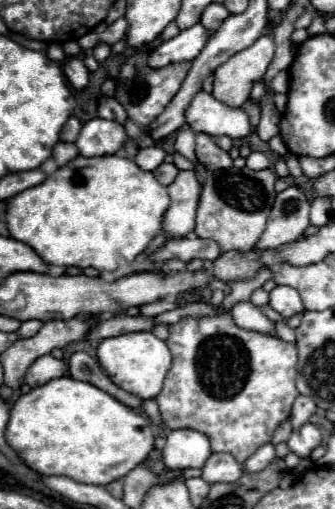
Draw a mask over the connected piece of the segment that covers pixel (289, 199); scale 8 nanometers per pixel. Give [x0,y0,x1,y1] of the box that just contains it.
[257,187,309,249]

